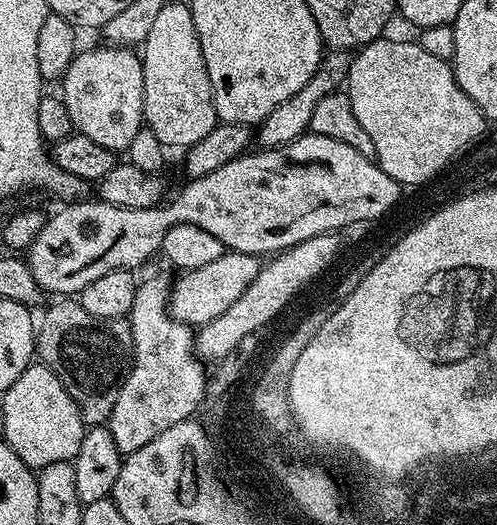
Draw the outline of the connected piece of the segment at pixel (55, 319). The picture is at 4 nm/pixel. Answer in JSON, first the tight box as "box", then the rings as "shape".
{"box":[36,300,133,426],"shape":[[[53,300],[44,307],[45,315],[40,315],[36,327],[36,357],[49,366],[63,380],[63,388],[71,392],[71,400],[79,408],[81,418],[89,426],[108,423],[111,408],[119,400],[119,388],[125,383],[125,375],[133,364],[133,328],[125,318],[96,318],[83,308],[77,300]]]}

